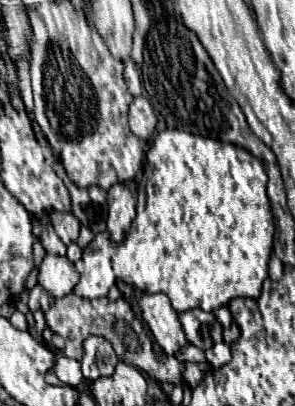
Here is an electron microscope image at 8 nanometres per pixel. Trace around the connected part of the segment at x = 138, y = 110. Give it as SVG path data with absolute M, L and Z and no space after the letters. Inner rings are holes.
M135 97L129 105L129 129L141 139L149 141L157 125L157 117L153 113L153 107L149 105L147 97Z

